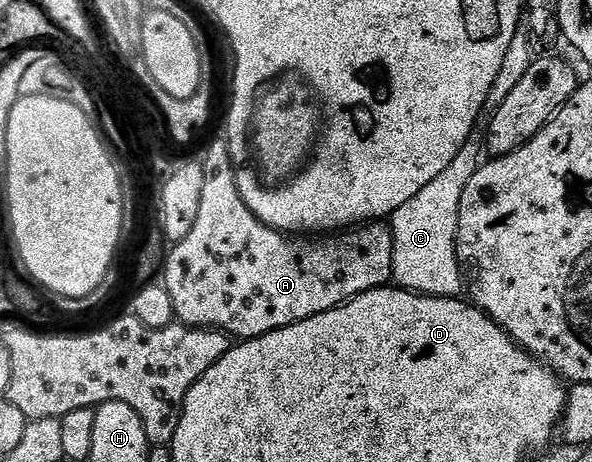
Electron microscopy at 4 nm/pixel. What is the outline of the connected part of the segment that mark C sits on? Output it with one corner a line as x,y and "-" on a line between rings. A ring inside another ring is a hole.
474,130
467,142
455,154
451,166
427,182
411,202
403,202
391,217
393,229
393,278
392,283
420,296
460,297
463,292
463,265
457,256
457,231
459,230
459,206
463,202
463,190
476,174
483,160
483,136

